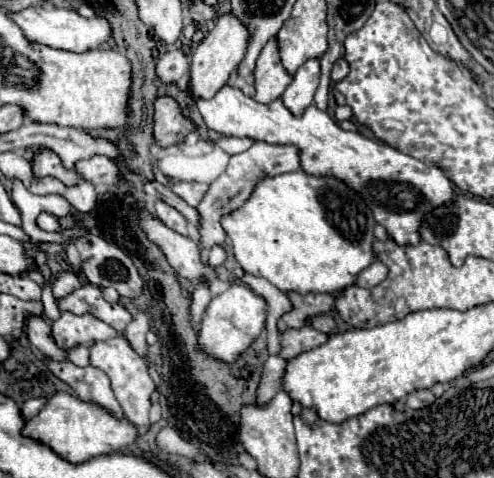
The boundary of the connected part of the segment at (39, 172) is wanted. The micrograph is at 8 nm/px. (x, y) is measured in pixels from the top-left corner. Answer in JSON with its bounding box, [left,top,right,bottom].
[31,150,81,188]

